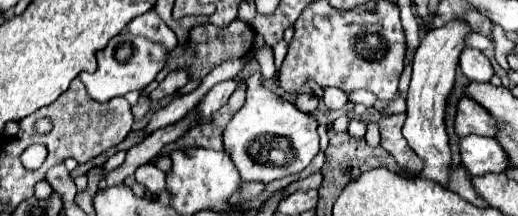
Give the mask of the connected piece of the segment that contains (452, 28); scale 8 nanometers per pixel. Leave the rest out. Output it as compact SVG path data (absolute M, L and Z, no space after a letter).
M450 21L448 25L426 33L412 63L408 111L406 111L406 123L404 123L402 135L406 137L414 153L424 161L420 177L436 181L442 187L448 187L448 175L450 175L448 171L452 165L452 155L450 155L448 135L444 125L444 105L446 105L444 97L454 87L454 71L458 67L460 53L466 47L468 33L472 31L468 29L468 25L464 25L464 21Z

